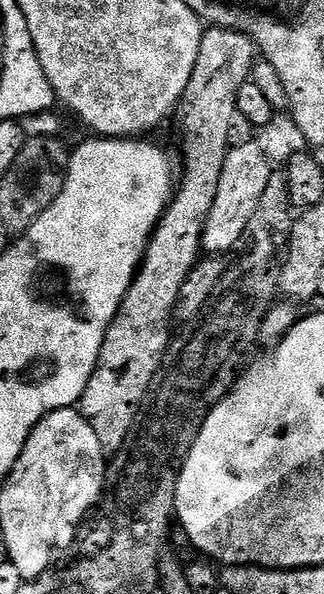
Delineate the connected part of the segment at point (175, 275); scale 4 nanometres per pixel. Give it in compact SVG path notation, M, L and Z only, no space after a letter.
M209 26L205 30L202 45L198 49L194 73L190 73L190 85L186 85L186 93L178 104L178 116L180 115L180 123L184 126L184 172L181 175L179 172L178 186L175 188L172 201L160 218L160 224L152 231L144 258L140 260L140 270L136 272L136 278L133 279L126 297L120 302L120 311L106 329L96 368L90 381L86 381L86 389L78 404L80 414L84 416L90 429L94 429L94 434L98 436L98 441L106 453L119 451L126 441L132 422L136 420L136 414L144 406L148 387L154 381L160 363L164 360L164 354L174 338L172 325L174 326L179 289L201 258L204 226L210 209L214 209L214 197L218 197L218 181L222 177L224 162L230 150L228 138L232 135L232 119L237 118L236 94L244 83L249 82L253 64L257 59L256 45L248 35L229 27Z

